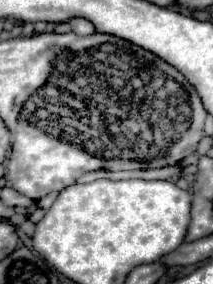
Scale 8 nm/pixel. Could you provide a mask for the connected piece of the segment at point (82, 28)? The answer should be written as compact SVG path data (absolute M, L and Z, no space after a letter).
M73 18L69 24L71 24L71 30L79 36L89 36L89 34L95 32L95 26L85 18Z

